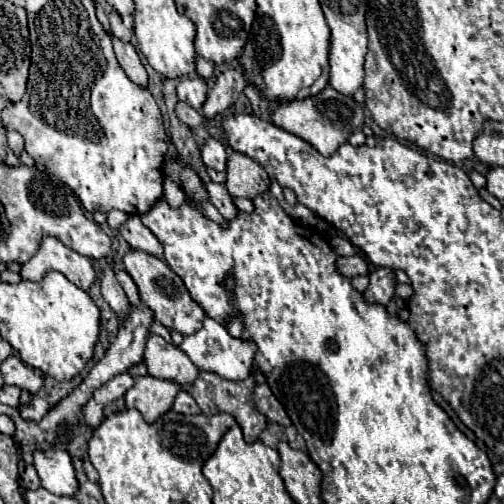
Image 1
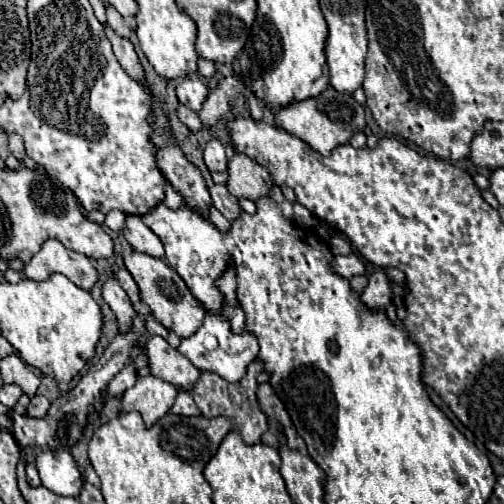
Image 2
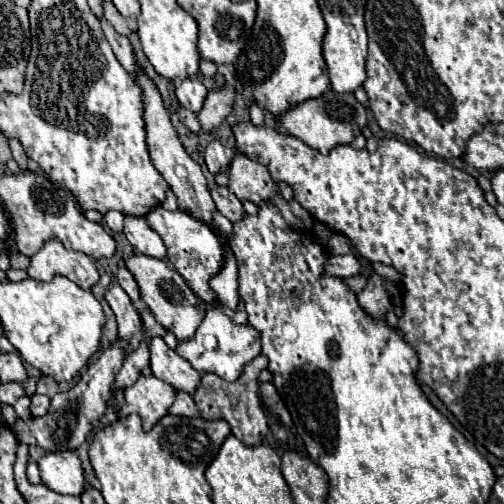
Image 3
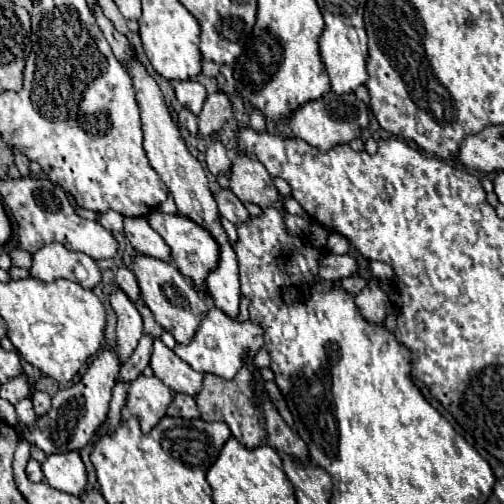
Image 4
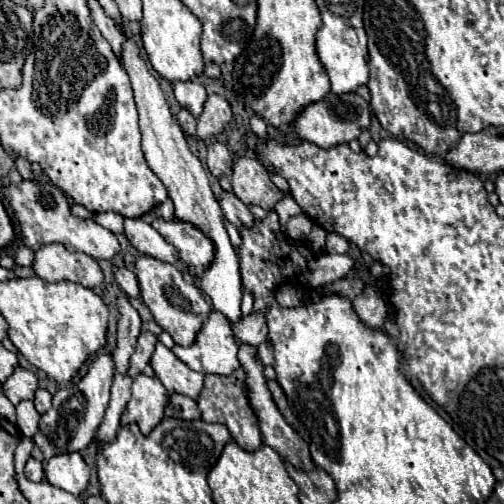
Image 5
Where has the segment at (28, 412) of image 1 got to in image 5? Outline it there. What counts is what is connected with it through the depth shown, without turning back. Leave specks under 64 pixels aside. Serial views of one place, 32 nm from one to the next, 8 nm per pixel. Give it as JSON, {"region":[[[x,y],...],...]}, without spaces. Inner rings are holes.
{"region":[[[38,390],[38,392],[36,392],[36,398],[34,398],[34,406],[36,406],[36,410],[38,410],[40,414],[48,412],[48,408],[52,406],[50,402],[52,402],[52,394],[50,394],[48,390]]]}

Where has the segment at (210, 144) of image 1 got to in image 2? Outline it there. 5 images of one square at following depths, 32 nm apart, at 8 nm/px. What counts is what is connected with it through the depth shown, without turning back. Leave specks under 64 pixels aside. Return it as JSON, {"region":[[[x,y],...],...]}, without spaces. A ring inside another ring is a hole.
{"region":[[[210,140],[204,148],[204,162],[210,172],[226,172],[228,158],[224,152],[224,146],[218,140]]]}

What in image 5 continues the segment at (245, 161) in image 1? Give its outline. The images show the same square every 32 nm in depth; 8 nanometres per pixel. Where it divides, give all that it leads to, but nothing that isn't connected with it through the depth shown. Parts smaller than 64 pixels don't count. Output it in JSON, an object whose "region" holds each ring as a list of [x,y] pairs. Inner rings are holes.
{"region":[[[238,158],[232,174],[234,194],[246,202],[256,204],[264,210],[272,210],[284,194],[272,184],[268,170],[256,158]]]}

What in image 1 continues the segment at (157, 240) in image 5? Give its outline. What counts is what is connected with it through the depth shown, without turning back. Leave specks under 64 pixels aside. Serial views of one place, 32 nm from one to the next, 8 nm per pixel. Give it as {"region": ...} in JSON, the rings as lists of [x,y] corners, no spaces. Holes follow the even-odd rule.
{"region":[[[130,216],[122,228],[120,228],[120,234],[124,236],[124,240],[134,248],[134,250],[142,250],[142,252],[148,252],[152,256],[162,256],[162,244],[160,240],[142,224],[140,216]]]}

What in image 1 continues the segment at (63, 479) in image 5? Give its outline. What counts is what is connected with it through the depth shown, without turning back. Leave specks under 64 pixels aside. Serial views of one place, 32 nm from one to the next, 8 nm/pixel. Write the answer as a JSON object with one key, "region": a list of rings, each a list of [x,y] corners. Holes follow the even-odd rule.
{"region":[[[36,450],[34,466],[42,486],[58,496],[74,496],[78,488],[76,470],[66,450]]]}

